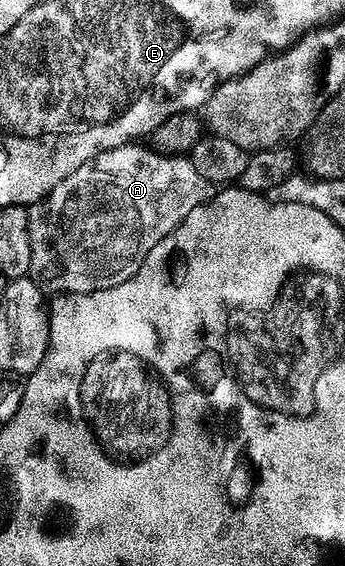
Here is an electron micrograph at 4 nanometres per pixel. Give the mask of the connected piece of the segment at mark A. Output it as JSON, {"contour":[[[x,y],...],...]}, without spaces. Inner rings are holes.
{"contour":[[[129,143],[100,153],[94,160],[78,167],[78,171],[66,175],[66,179],[51,189],[47,197],[28,209],[30,273],[41,289],[52,295],[71,295],[97,293],[126,283],[126,279],[133,277],[138,267],[142,267],[146,255],[176,230],[194,207],[209,200],[210,186],[198,171],[194,171],[187,156],[165,157],[142,146]]]}

